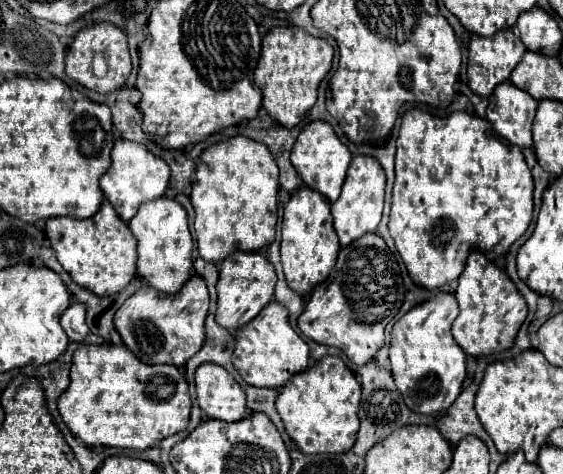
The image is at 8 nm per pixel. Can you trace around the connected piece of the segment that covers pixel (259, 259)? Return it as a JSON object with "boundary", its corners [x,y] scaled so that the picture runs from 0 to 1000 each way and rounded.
{"boundary":[[[416,530],[409,534],[391,563],[391,589],[384,597],[387,614],[387,652],[384,652],[384,677],[401,694],[423,694],[437,686],[444,673],[451,673],[462,652],[483,635],[490,601],[490,572],[487,559],[462,534],[433,534]]]}

